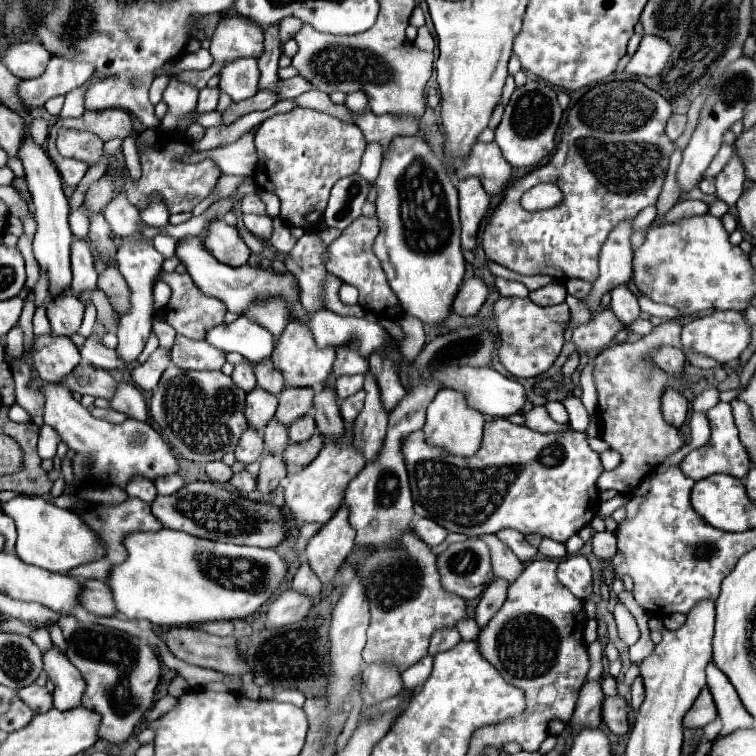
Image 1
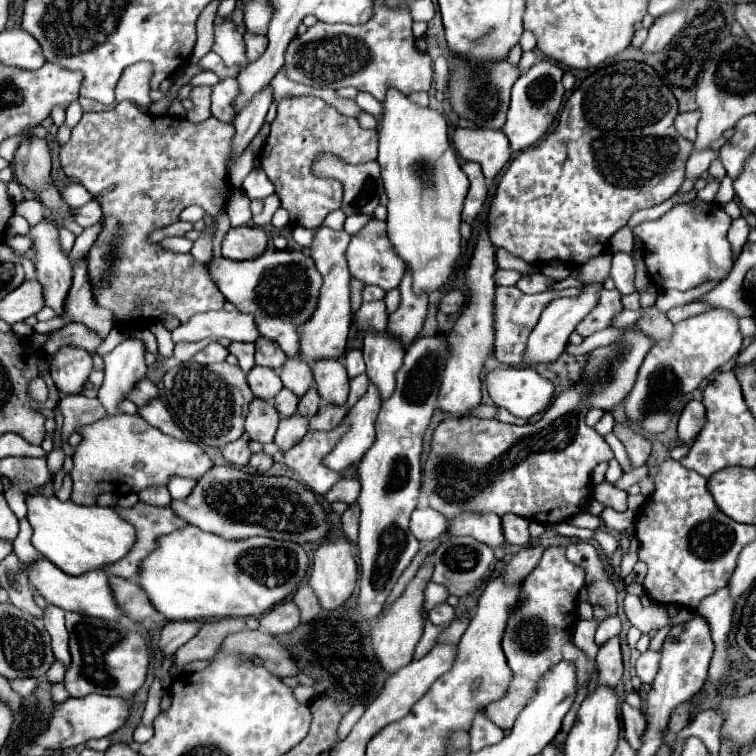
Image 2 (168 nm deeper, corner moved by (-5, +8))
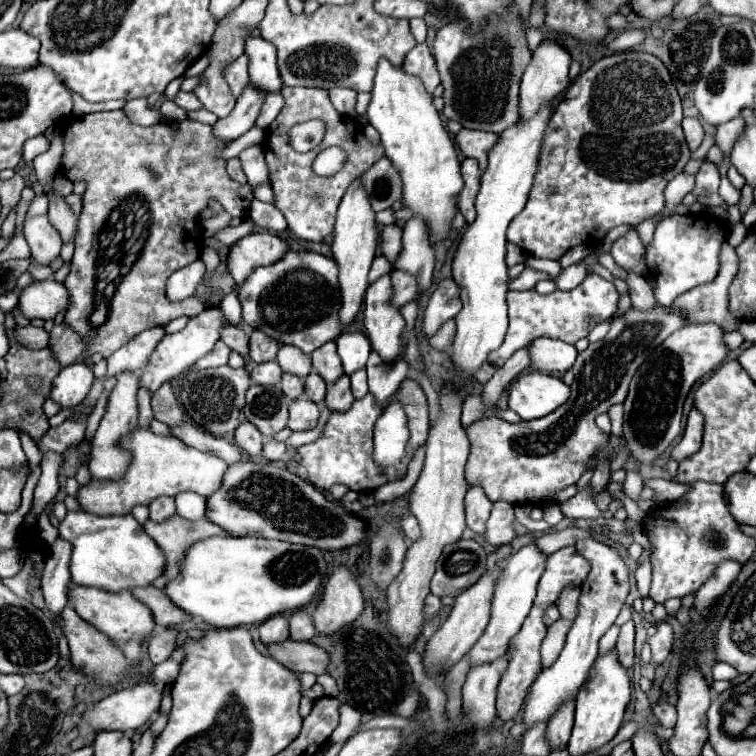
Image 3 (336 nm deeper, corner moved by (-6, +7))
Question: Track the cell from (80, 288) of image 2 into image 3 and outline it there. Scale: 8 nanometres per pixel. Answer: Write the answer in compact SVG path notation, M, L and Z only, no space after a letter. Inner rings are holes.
M56 324L50 332L50 350L54 356L58 356L58 362L62 366L68 366L76 362L76 358L86 350L86 340L82 342L82 336L78 336L70 326Z

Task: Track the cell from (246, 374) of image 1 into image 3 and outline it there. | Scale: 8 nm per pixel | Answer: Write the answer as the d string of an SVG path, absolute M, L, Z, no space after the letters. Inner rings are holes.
M226 326L220 334L222 334L220 340L222 340L230 350L238 352L238 354L246 360L246 366L250 366L252 360L250 360L250 354L248 354L248 352L250 352L250 348L248 348L248 336L246 336L240 328L236 328L236 326Z

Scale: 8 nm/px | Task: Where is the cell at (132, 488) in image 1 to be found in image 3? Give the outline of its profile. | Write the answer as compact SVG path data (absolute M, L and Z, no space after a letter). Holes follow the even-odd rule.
M160 496L158 500L152 500L148 508L150 508L150 520L156 520L156 522L162 522L176 512L174 498L168 498L168 496Z

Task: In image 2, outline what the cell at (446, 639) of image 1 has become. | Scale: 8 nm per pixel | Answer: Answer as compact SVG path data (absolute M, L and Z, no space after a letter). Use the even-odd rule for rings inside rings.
M441 603L441 605L435 605L431 611L429 611L429 617L427 617L433 625L443 625L443 623L451 623L455 619L455 609L447 603Z

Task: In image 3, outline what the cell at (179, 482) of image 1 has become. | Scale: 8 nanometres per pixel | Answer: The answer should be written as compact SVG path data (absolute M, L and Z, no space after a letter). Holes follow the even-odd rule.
M180 492L176 496L176 510L182 518L202 520L206 510L206 500L194 492Z

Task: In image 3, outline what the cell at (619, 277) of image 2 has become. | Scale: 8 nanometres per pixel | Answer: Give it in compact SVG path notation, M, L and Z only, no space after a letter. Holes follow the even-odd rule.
M632 228L626 236L618 238L614 244L612 244L612 258L614 262L628 270L628 272L636 272L636 274L644 274L646 272L646 262L644 262L644 252L646 248L642 246L636 230Z

